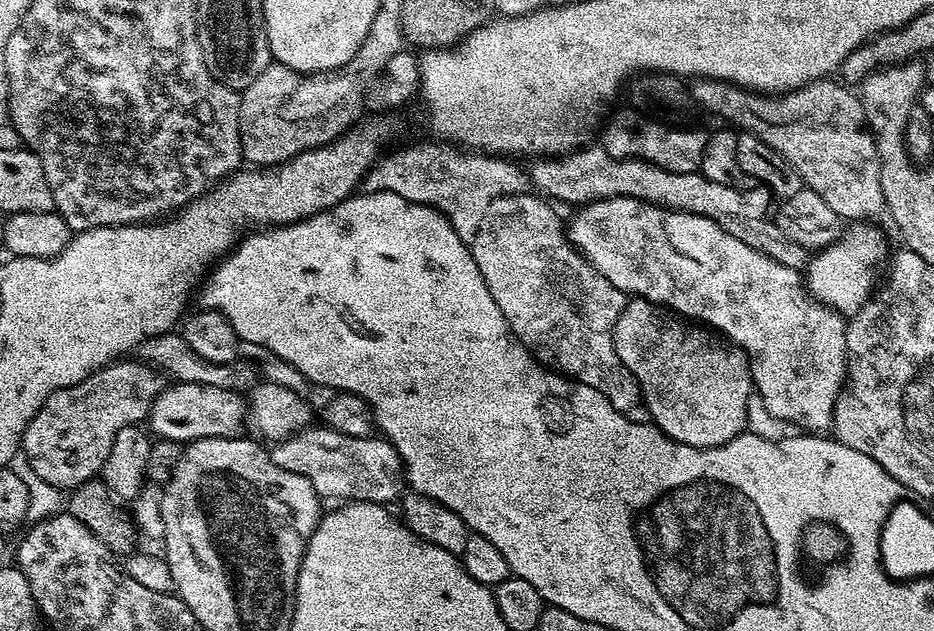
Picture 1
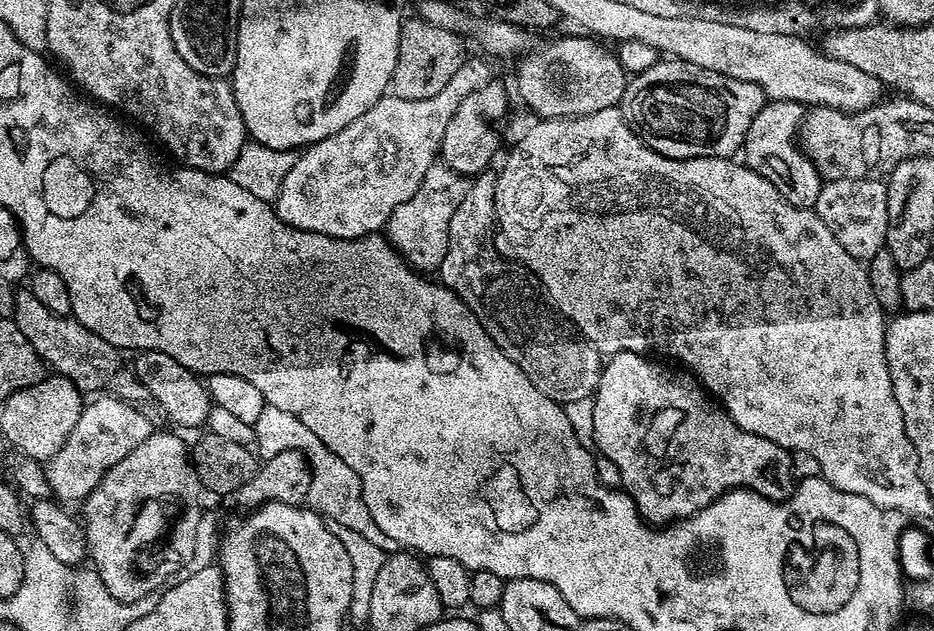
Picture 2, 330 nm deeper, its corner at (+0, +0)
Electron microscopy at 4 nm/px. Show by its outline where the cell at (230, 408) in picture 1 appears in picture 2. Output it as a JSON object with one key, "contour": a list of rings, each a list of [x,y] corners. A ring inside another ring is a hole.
{"contour":[[[100,394],[89,399],[74,430],[70,430],[70,438],[66,438],[62,450],[58,450],[58,454],[47,461],[52,496],[68,506],[72,506],[75,500],[76,503],[85,500],[114,465],[122,462],[130,450],[142,446],[142,442],[152,436],[154,425],[144,410],[111,394]]]}

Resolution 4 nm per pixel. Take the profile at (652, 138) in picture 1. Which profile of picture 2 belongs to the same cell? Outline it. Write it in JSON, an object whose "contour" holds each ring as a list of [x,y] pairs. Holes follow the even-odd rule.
{"contour":[[[660,58],[645,72],[635,73],[629,79],[618,107],[636,135],[644,139],[646,146],[650,146],[666,158],[689,160],[707,156],[735,157],[743,149],[746,130],[750,130],[750,122],[754,122],[758,110],[762,110],[764,103],[766,103],[764,91],[754,86],[754,82],[730,78],[726,74],[694,66],[685,60]]]}

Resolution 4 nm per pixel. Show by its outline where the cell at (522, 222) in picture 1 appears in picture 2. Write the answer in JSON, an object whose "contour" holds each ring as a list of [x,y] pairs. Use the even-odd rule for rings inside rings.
{"contour":[[[495,171],[481,172],[469,183],[466,198],[458,202],[458,210],[454,210],[454,218],[450,218],[450,238],[446,258],[442,258],[442,266],[438,270],[439,283],[445,284],[455,296],[460,296],[462,302],[478,318],[478,322],[494,338],[497,344],[521,370],[557,404],[563,406],[570,402],[578,402],[578,398],[586,398],[595,393],[600,381],[602,354],[600,351],[579,335],[569,321],[561,318],[543,299],[536,297],[537,285],[527,268],[507,255],[499,256],[488,243],[494,240],[496,223],[496,177]]]}

